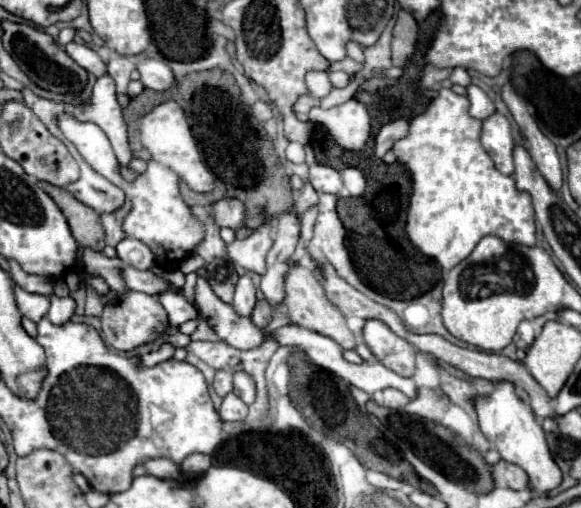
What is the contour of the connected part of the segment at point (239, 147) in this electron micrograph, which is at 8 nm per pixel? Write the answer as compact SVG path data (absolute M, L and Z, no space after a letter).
M212 69L212 71L192 73L192 75L186 75L180 85L172 87L172 91L166 91L166 93L154 93L144 89L124 109L124 119L130 129L134 151L142 153L142 147L138 143L138 125L140 125L138 119L146 115L152 107L166 101L168 95L176 99L178 97L184 99L188 93L190 127L198 129L198 141L202 141L204 159L208 167L214 171L214 175L218 177L218 181L224 185L224 189L214 189L214 201L224 197L240 199L246 205L246 225L250 229L258 229L262 225L262 217L272 219L294 207L294 191L290 187L290 177L286 177L280 159L274 155L272 143L260 137L260 129L256 127L250 111L242 103L236 87L238 85L234 77L226 71Z

